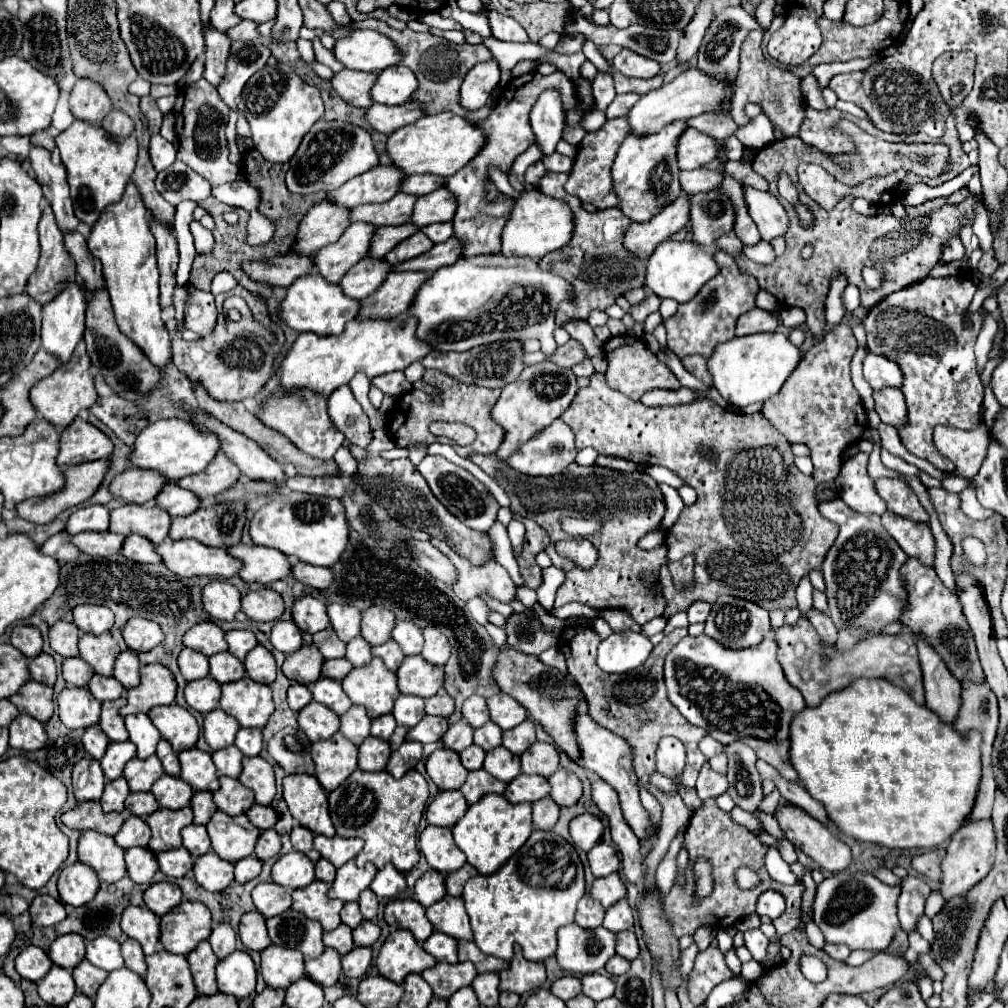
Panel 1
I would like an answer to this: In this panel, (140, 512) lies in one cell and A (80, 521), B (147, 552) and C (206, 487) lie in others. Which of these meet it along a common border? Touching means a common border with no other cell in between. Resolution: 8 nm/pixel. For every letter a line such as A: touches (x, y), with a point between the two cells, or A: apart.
A: touches (109, 520)
B: touches (143, 537)
C: apart

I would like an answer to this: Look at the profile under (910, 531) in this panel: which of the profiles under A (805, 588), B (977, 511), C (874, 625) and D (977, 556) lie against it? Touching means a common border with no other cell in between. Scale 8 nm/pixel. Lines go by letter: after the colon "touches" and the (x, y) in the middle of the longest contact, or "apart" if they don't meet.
A: apart
B: apart
C: touches (892, 537)
D: apart

